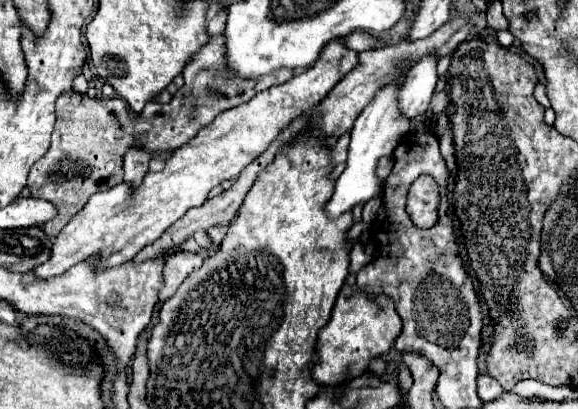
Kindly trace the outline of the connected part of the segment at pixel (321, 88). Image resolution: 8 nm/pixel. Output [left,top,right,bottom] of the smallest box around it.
[31,38,359,278]

